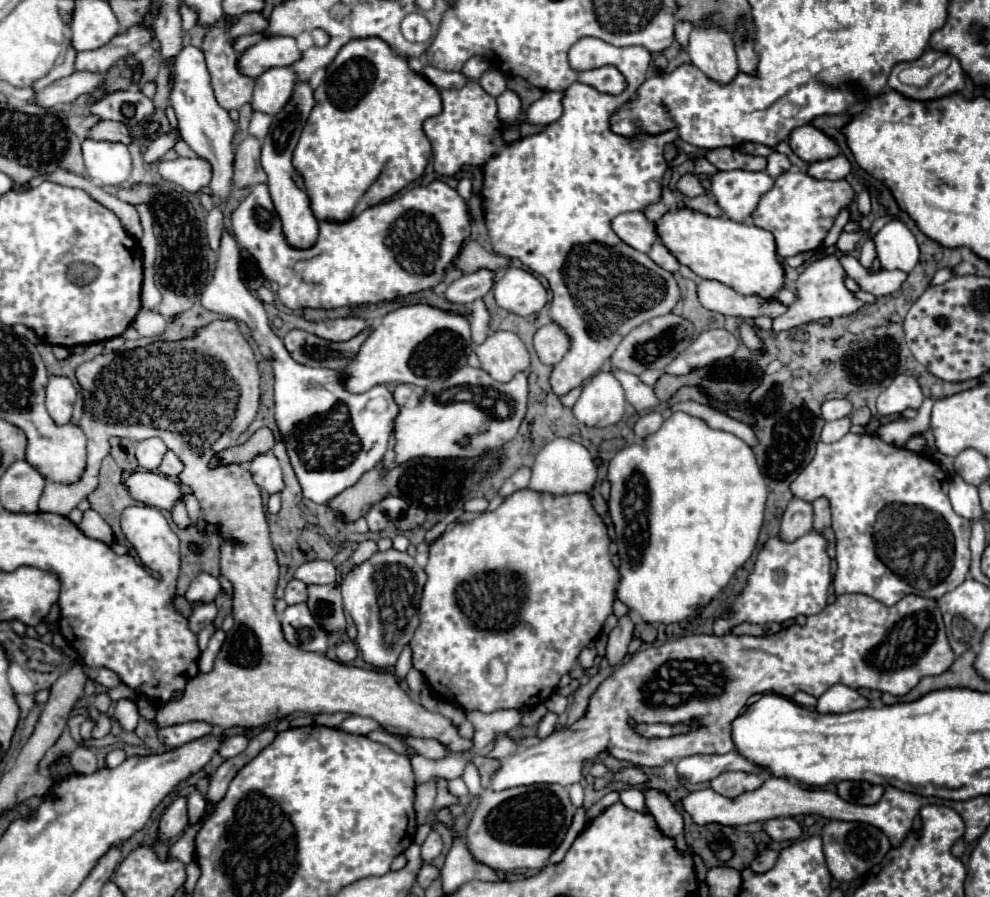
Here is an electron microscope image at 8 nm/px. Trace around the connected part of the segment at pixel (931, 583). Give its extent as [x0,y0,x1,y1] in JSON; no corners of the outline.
[790,433,970,605]

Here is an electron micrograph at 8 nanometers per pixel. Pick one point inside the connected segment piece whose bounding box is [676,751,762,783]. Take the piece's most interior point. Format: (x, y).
(699, 768)

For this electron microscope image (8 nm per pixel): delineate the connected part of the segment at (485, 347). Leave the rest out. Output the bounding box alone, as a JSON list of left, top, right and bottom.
[476,331,530,383]

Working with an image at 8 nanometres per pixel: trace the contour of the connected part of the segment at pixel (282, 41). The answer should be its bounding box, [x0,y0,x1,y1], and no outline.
[238,37,300,77]

